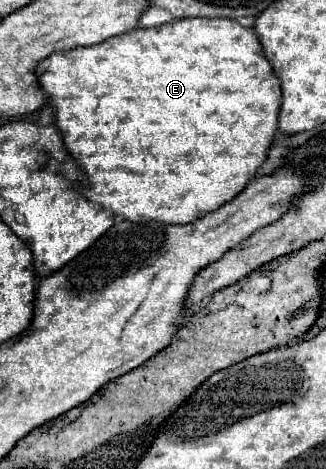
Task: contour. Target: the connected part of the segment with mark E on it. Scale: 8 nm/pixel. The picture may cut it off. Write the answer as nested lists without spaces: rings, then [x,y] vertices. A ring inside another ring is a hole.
[[[181,18],[157,28],[135,28],[131,32],[111,36],[93,46],[81,46],[67,52],[55,52],[37,66],[37,80],[47,92],[49,102],[55,106],[55,124],[61,130],[63,142],[79,166],[89,174],[89,188],[83,188],[83,196],[103,206],[113,216],[125,220],[159,220],[167,224],[187,224],[209,212],[215,212],[225,202],[233,200],[255,172],[267,160],[267,152],[277,134],[281,84],[273,72],[273,66],[263,54],[261,42],[253,28],[241,26],[231,18]]]

